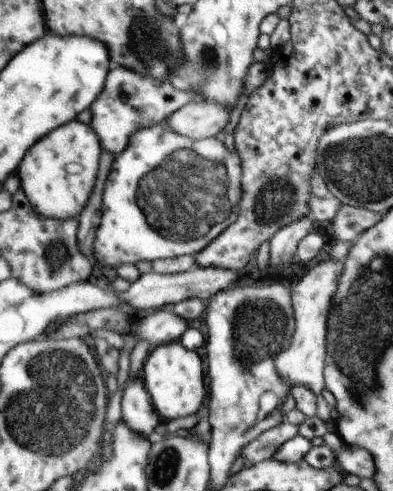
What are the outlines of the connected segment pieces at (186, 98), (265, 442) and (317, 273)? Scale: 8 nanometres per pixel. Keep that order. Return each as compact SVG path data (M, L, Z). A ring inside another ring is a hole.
M114 68L112 76L107 77L108 90L100 94L100 102L90 106L92 110L92 126L100 130L100 138L104 138L103 146L110 154L118 155L126 150L130 136L140 128L148 128L160 124L162 120L172 116L176 110L184 108L190 102L199 101L200 94L196 90L174 90L172 84L162 84L150 76L140 76L128 68ZM108 98L112 104L108 104Z
M283 422L266 433L260 434L254 441L248 442L243 450L240 450L238 458L242 457L244 460L249 460L252 464L262 462L266 459L271 459L274 452L288 440L292 440L298 436L298 426L292 423Z
M330 258L317 265L309 267L292 290L292 308L295 310L295 331L288 350L280 352L276 358L276 370L279 371L282 382L288 386L304 386L316 394L316 417L320 418L328 427L333 427L335 416L333 410L322 396L325 388L324 367L326 366L326 335L328 332L328 310L330 300L336 292L338 276L344 274L345 259Z

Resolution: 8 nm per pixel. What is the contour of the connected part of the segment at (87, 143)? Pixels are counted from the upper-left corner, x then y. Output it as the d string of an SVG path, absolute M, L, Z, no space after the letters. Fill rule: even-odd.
M68 122L68 126L60 126L54 130L24 158L24 166L18 170L20 188L32 203L36 214L52 220L70 220L83 213L86 200L90 200L95 192L99 178L100 140L96 132L82 122Z

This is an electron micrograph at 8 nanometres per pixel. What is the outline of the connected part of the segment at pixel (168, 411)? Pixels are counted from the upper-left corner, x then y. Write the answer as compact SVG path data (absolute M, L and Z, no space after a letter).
M179 340L154 347L144 362L140 378L149 392L153 407L165 423L198 412L206 396L202 360L196 352L186 350Z

